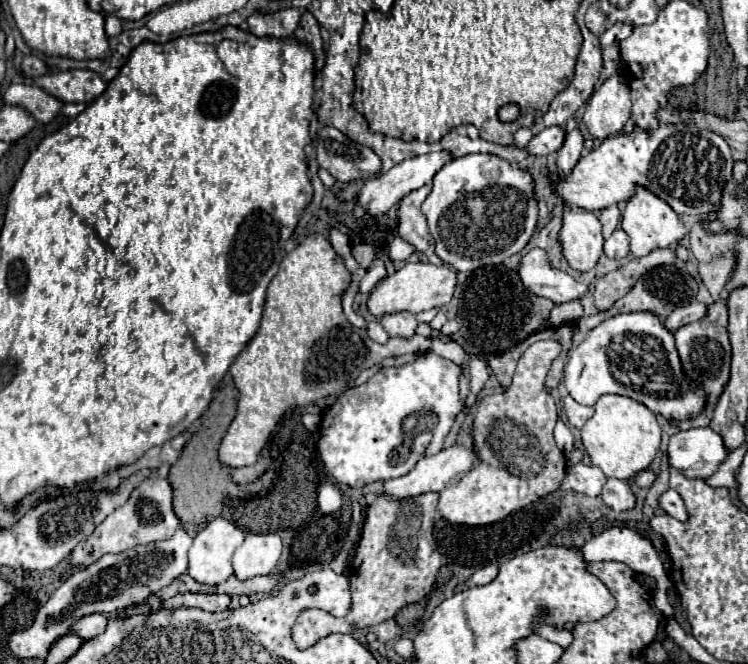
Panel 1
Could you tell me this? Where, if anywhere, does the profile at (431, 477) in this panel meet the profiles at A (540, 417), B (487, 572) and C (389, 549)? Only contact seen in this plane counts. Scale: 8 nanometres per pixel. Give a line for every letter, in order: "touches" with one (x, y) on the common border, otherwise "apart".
A: touches (465, 474)
B: apart
C: touches (408, 497)

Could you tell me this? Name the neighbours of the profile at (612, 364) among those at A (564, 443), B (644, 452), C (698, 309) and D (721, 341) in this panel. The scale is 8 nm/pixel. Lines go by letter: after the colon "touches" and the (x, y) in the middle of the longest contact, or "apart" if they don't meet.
A: apart
B: touches (629, 397)
C: touches (666, 327)
D: touches (687, 374)

